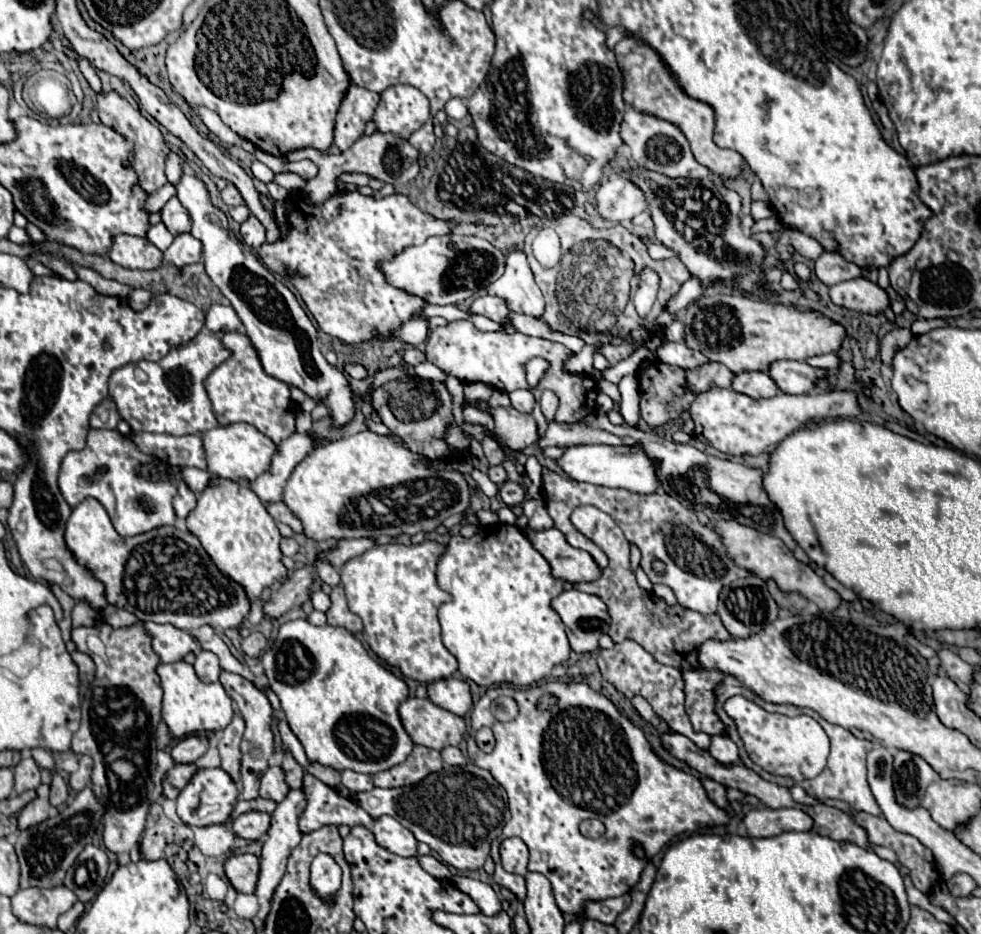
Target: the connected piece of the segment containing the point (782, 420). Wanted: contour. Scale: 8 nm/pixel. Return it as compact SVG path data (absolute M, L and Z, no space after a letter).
M713 387L713 391L697 395L689 413L695 421L695 437L705 445L713 445L727 455L759 455L779 445L807 421L857 417L861 413L861 407L855 391L833 389L817 395L779 393L771 399L753 399L749 395L733 391L731 387Z

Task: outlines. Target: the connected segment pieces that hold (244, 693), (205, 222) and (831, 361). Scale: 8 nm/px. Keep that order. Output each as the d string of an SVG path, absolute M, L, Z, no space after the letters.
M223 671L221 673L221 683L223 683L225 691L229 693L229 697L237 703L237 709L239 709L239 713L243 715L243 719L247 723L247 729L245 729L245 735L243 735L243 741L241 741L241 787L243 787L241 797L249 801L249 799L259 797L259 779L261 779L263 771L267 769L269 757L273 755L273 747L275 747L273 729L271 729L273 709L271 709L269 699L245 677L241 677L237 673Z
M181 175L179 201L193 221L193 237L203 243L205 271L219 291L229 299L237 317L245 325L245 333L259 355L267 375L299 387L307 397L321 401L329 413L333 427L341 429L355 417L355 401L347 373L327 363L317 343L317 329L301 309L295 295L241 243L227 225L227 217L211 203L207 187L195 175Z
M819 355L819 357L811 357L811 359L807 359L807 363L809 365L813 365L813 367L825 367L825 369L835 369L835 367L839 367L841 365L841 359L839 359L839 355Z

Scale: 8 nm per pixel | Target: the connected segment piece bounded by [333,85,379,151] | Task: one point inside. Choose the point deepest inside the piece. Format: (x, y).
(357, 107)

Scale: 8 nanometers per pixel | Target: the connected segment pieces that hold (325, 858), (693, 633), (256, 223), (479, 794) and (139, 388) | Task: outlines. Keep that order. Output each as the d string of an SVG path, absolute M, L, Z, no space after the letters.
M321 853L311 863L309 883L317 897L321 897L327 903L333 903L333 897L341 887L341 867L331 855Z
M585 505L573 511L571 521L585 537L593 539L609 557L609 565L597 581L577 583L575 587L585 593L593 593L605 601L611 615L609 637L615 643L633 639L663 665L671 665L679 669L701 669L701 665L697 663L697 647L701 647L701 643L705 643L707 639L719 639L719 641L731 639L719 615L701 615L697 611L689 611L687 607L681 607L679 603L671 607L655 593L649 593L637 585L629 563L629 541L607 513L603 513L597 507Z
M249 215L249 219L241 223L239 233L241 233L243 241L245 241L249 247L259 249L259 247L261 247L261 243L265 243L265 233L267 233L267 231L265 231L263 223L261 223L257 217Z
M473 763L465 767L445 765L439 773L431 773L421 783L399 789L373 789L357 793L355 801L371 815L391 815L407 827L417 841L427 843L441 859L459 871L481 869L489 857L491 843L505 825L505 791L493 775Z
M201 331L189 343L173 347L169 355L155 363L129 363L113 371L109 379L109 397L117 403L121 419L125 419L133 431L169 435L205 433L213 427L219 427L211 407L211 399L205 391L205 379L217 365L221 365L229 357L231 351L223 347L219 335Z

